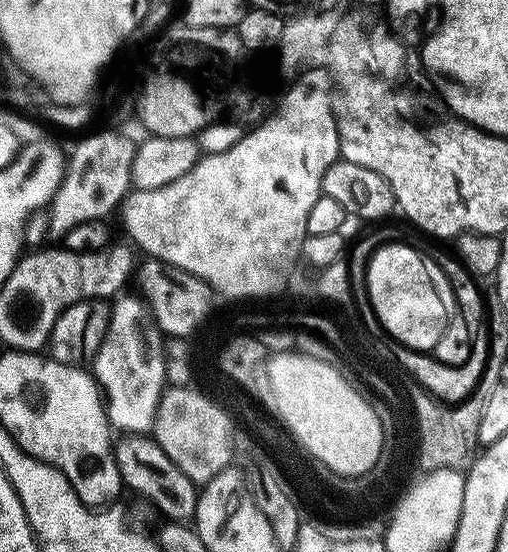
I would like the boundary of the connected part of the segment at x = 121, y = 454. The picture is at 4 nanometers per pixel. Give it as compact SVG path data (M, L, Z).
M132 435L119 438L114 443L114 460L122 474L122 482L138 495L143 495L150 503L155 503L166 514L167 520L186 523L193 520L198 507L199 488L160 449L160 445L149 436Z

